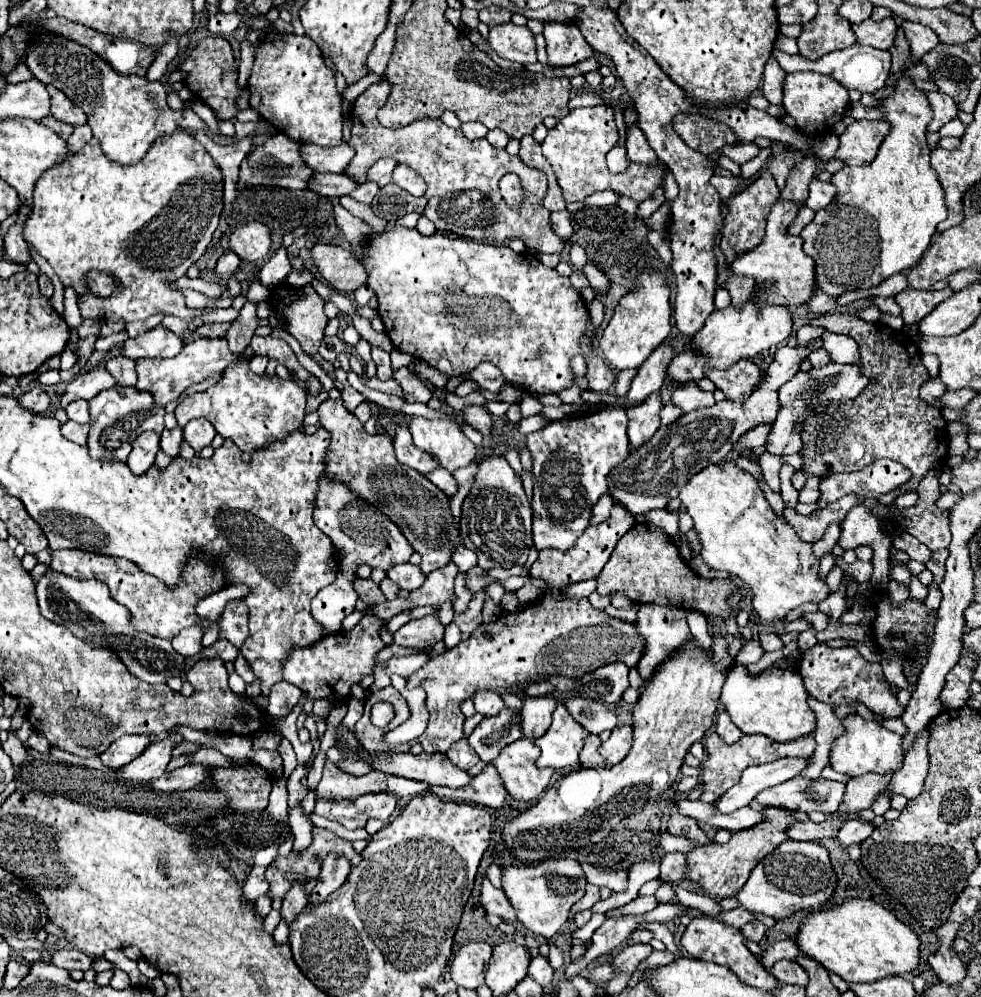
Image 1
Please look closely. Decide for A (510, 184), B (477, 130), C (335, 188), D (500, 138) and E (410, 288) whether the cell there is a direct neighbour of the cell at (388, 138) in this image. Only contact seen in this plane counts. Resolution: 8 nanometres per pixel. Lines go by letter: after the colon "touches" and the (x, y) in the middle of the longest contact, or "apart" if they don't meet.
A: touches (522, 188)
B: touches (470, 139)
C: touches (352, 177)
D: touches (493, 145)
E: touches (470, 239)

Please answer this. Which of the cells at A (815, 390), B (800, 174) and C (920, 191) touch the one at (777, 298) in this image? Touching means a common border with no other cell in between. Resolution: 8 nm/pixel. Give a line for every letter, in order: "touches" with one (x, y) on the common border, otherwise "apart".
A: apart
B: touches (788, 201)
C: touches (806, 252)

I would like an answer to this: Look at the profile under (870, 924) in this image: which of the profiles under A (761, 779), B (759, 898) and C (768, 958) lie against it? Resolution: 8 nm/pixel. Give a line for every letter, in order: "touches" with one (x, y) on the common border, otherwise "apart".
A: apart
B: touches (818, 908)
C: touches (797, 945)

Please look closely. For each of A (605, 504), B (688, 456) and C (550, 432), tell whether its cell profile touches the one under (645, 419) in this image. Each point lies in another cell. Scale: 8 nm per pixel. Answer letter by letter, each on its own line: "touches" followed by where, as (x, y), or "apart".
A: apart
B: touches (646, 441)
C: touches (626, 430)

